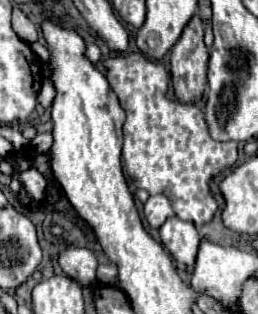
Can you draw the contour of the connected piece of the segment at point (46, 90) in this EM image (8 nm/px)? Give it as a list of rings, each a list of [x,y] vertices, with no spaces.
[[[43,79],[40,94],[38,94],[38,102],[44,106],[44,108],[50,108],[55,98],[56,90],[49,79]]]

